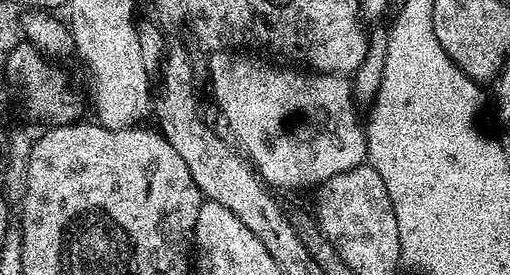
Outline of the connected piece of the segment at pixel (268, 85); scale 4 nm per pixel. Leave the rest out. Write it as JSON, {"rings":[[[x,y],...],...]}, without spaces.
{"rings":[[[213,51],[208,56],[216,108],[266,185],[274,190],[309,189],[312,185],[313,189],[340,172],[366,164],[363,121],[357,118],[348,76],[300,73],[293,69],[297,67],[272,65],[257,57],[244,57],[241,51]]]}

